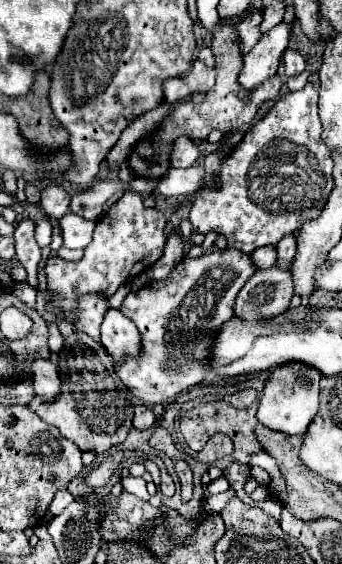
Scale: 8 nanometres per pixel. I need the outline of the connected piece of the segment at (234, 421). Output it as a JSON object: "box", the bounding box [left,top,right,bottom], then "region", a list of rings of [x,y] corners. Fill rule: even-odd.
{"box":[180,400,260,468],"region":[[[218,400],[218,402],[206,402],[206,404],[196,404],[194,408],[190,408],[188,412],[184,412],[184,416],[180,418],[180,432],[184,434],[186,438],[186,444],[190,446],[190,450],[194,452],[200,452],[204,448],[204,444],[208,442],[210,434],[216,434],[216,432],[224,432],[230,436],[230,440],[234,442],[234,452],[230,456],[224,458],[222,466],[220,468],[226,468],[230,462],[240,462],[240,464],[248,464],[248,458],[250,454],[254,452],[260,452],[258,450],[258,440],[254,438],[254,426],[256,426],[256,404],[248,410],[236,410],[234,406],[230,406],[228,402],[224,400]],[[236,442],[244,444],[240,448],[236,448]]]}

